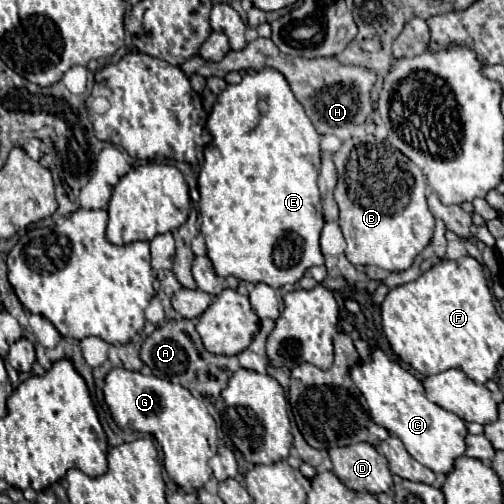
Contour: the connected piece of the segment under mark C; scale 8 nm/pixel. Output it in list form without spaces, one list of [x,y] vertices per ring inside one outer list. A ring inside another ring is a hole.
[[[374,346],[368,362],[360,360],[350,368],[350,378],[366,398],[372,420],[378,426],[386,428],[390,434],[398,436],[414,460],[436,474],[448,474],[452,470],[454,460],[466,450],[464,420],[454,412],[448,412],[430,402],[418,378],[414,378],[398,362],[390,360],[378,346]]]

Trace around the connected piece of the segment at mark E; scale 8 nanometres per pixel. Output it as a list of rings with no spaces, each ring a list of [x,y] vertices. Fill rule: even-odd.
[[[266,68],[264,72],[254,72],[254,74],[244,74],[242,80],[238,84],[228,84],[222,94],[218,96],[214,108],[206,121],[206,128],[212,136],[212,142],[204,148],[204,166],[200,170],[198,176],[198,188],[200,188],[200,214],[202,214],[202,226],[200,232],[206,240],[206,248],[208,248],[208,258],[212,260],[216,274],[218,276],[236,276],[238,280],[246,280],[246,282],[266,282],[272,288],[280,288],[284,284],[296,284],[304,272],[312,266],[322,266],[324,264],[324,256],[320,252],[320,232],[324,226],[324,214],[320,212],[320,192],[318,192],[318,172],[320,172],[320,134],[316,132],[316,128],[312,126],[310,118],[304,112],[304,106],[294,98],[292,90],[288,88],[288,82],[284,80],[284,76],[280,76],[280,72],[272,72],[272,68]]]

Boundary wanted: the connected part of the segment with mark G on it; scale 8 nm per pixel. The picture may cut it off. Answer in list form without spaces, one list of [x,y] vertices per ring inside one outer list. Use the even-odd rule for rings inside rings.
[[[114,368],[106,376],[104,396],[112,418],[120,428],[132,426],[134,430],[152,434],[158,440],[162,446],[163,467],[176,486],[184,492],[196,492],[210,480],[212,470],[208,468],[208,460],[218,449],[218,427],[206,404],[196,400],[184,386],[156,376]]]

